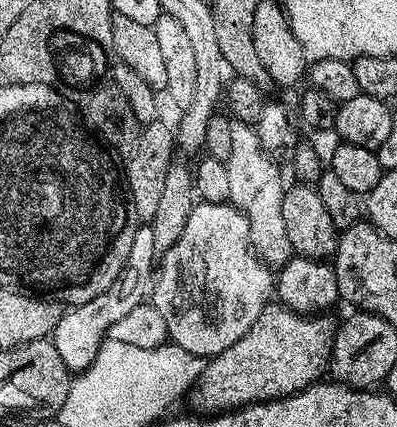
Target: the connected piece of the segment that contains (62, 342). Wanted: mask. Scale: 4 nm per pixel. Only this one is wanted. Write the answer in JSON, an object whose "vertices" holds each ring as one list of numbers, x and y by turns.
{"vertices":[[149,225,136,226,133,233,133,249,129,249,129,257,117,281,113,281,113,285,109,285,105,293,97,293,93,301,85,301,81,305,64,310,61,321,57,321,53,342,68,371,84,371,91,364,91,358,101,349,113,321,121,321,121,317,126,317,130,311,137,309,139,303,148,298,156,267,157,252,153,245,153,229]]}

